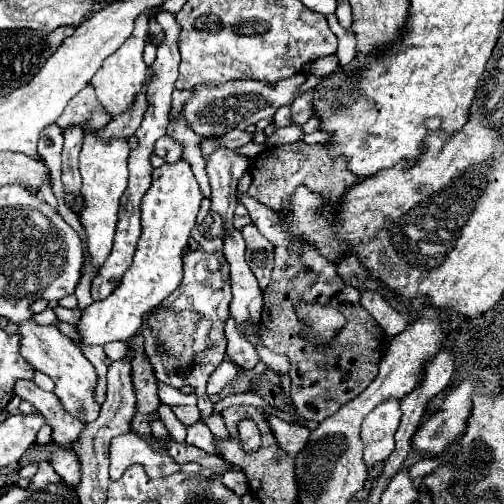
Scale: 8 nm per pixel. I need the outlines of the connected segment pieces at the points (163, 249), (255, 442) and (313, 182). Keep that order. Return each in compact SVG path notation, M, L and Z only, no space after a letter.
M180 158L174 164L164 162L152 172L152 186L142 198L142 236L136 246L132 266L122 276L118 288L104 300L94 302L82 312L78 332L86 344L108 344L114 340L128 342L140 328L148 310L162 304L182 280L182 250L188 244L190 230L196 226L196 214L202 202L200 186L190 170L190 164Z
M242 420L238 424L238 437L244 450L252 452L260 448L260 430L252 420Z
M294 142L294 144L284 144L278 148L266 148L260 156L252 160L250 174L254 180L248 194L276 212L286 206L286 202L290 200L292 192L298 186L306 186L312 192L332 194L332 200L336 200L348 186L358 182L358 178L352 172L348 172L344 162L346 162L344 158L330 160L328 150L322 144L308 146L304 142Z

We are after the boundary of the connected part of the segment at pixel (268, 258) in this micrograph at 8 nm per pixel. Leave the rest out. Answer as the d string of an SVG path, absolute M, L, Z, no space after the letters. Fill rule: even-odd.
M254 224L244 226L242 236L246 240L246 262L256 276L260 288L264 290L270 282L270 274L274 268L274 246L258 232Z

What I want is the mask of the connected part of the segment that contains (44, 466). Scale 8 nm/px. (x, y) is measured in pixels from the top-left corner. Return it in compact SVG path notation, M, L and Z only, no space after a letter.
M41 462L36 474L31 478L31 485L34 485L36 489L44 490L49 483L59 483L60 481L60 476L52 466L47 462Z

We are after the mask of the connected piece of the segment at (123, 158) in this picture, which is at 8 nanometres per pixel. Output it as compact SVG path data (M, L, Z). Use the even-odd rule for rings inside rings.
M96 132L84 134L84 146L80 152L80 174L82 174L82 196L84 196L84 208L80 212L80 224L86 232L86 252L96 270L102 268L106 262L110 250L112 250L112 238L116 228L116 214L120 208L120 196L126 190L128 184L128 142L122 140L104 140L96 136Z

